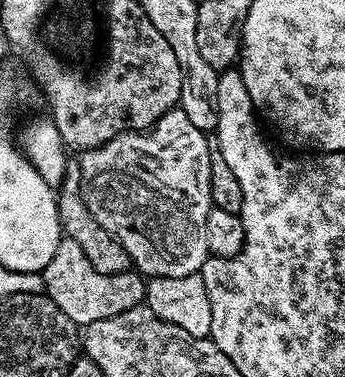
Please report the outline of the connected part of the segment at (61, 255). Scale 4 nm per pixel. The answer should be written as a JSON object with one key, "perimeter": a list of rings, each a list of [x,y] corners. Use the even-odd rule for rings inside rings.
{"perimeter":[[[62,238],[58,243],[56,253],[52,253],[52,261],[41,271],[44,293],[74,323],[89,325],[96,321],[104,321],[104,317],[116,317],[116,313],[124,313],[128,309],[139,306],[145,300],[147,280],[133,270],[119,275],[100,273],[92,269],[92,261],[84,257],[84,249],[76,245],[76,241]]]}

